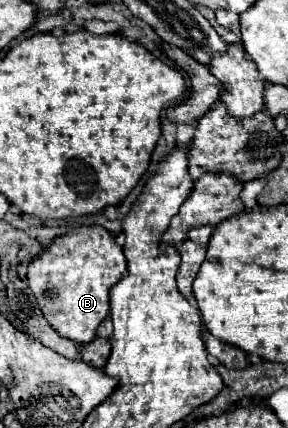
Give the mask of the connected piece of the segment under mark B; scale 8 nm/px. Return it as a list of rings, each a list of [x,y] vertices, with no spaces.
[[[78,226],[42,248],[28,264],[26,278],[48,324],[64,338],[88,344],[94,340],[98,324],[108,316],[108,292],[124,272],[126,258],[114,236],[102,226]]]

